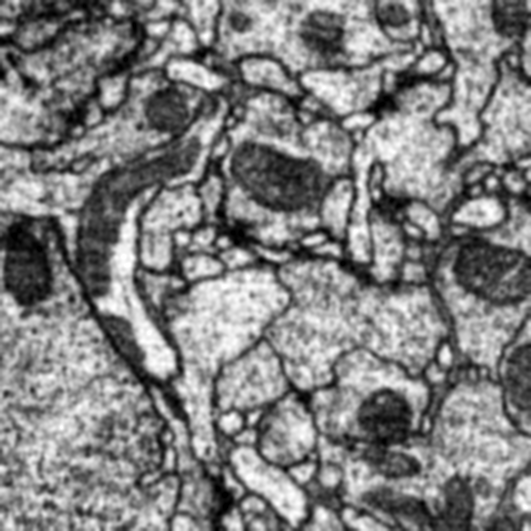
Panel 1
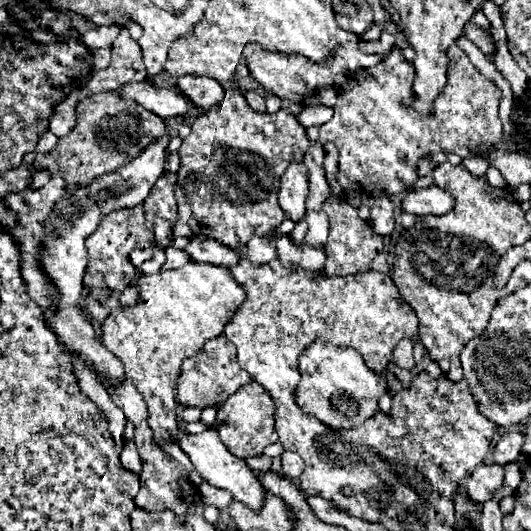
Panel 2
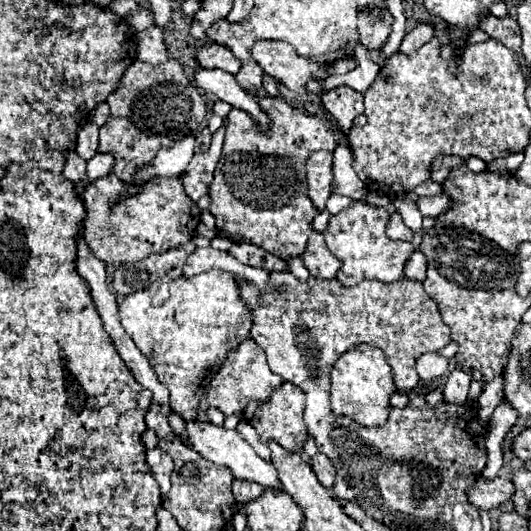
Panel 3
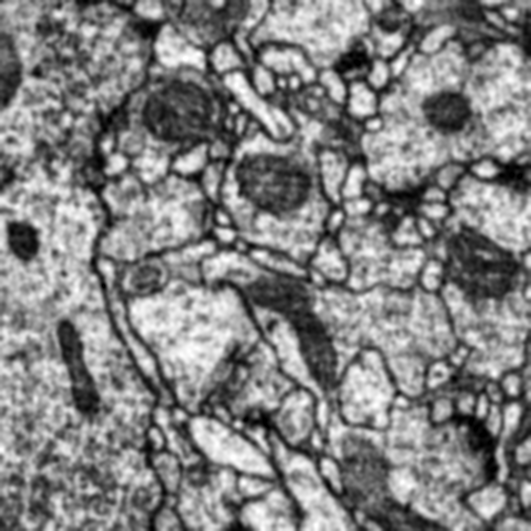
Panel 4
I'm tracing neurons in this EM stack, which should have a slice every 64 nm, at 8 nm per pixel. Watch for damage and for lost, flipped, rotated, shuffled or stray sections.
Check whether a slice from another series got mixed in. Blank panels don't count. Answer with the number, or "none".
none

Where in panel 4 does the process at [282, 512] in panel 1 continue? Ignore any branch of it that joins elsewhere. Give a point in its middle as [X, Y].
[216, 441]

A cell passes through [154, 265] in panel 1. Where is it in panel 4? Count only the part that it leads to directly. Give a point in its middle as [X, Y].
[145, 220]

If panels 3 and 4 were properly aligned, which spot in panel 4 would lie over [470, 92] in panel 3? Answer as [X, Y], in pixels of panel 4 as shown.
[485, 99]

